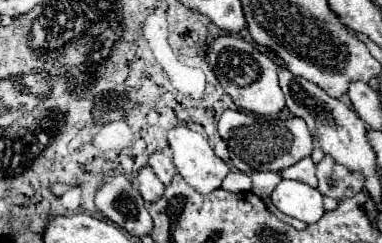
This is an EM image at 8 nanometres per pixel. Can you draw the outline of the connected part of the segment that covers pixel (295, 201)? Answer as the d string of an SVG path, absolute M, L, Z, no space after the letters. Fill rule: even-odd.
M283 179L273 189L271 201L287 217L295 217L295 219L305 221L309 225L319 221L321 215L325 213L323 195L317 189L313 189L301 181Z

